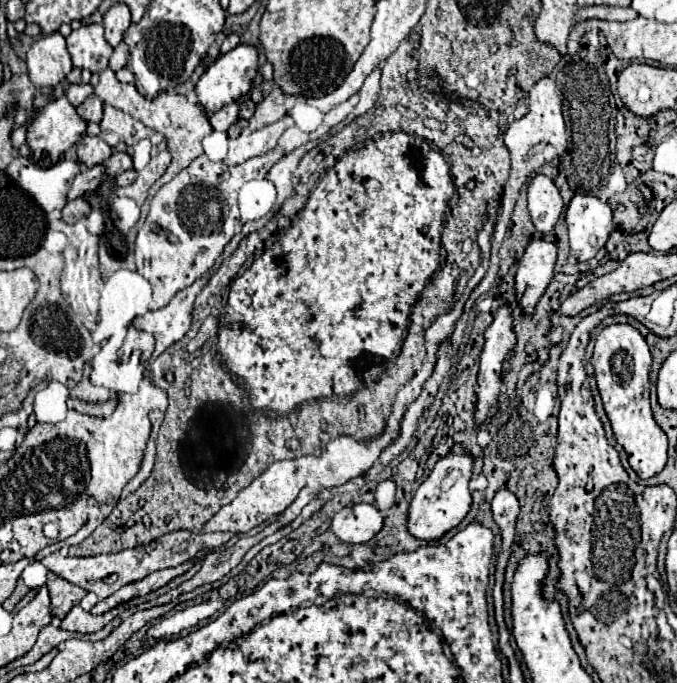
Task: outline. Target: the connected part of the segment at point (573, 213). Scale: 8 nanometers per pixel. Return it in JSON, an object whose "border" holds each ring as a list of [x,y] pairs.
{"border":[[[576,194],[566,210],[566,224],[570,236],[570,248],[580,252],[580,260],[590,260],[608,240],[612,230],[612,208],[592,194]]]}

